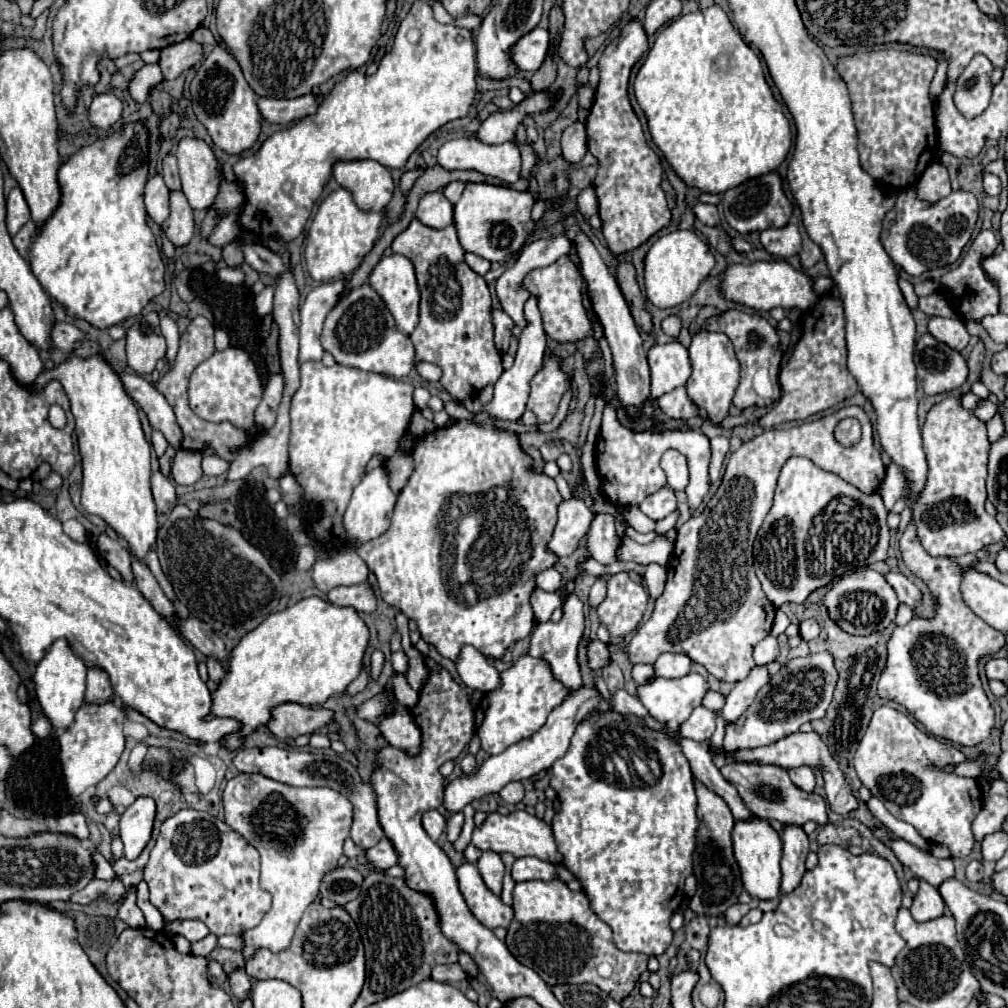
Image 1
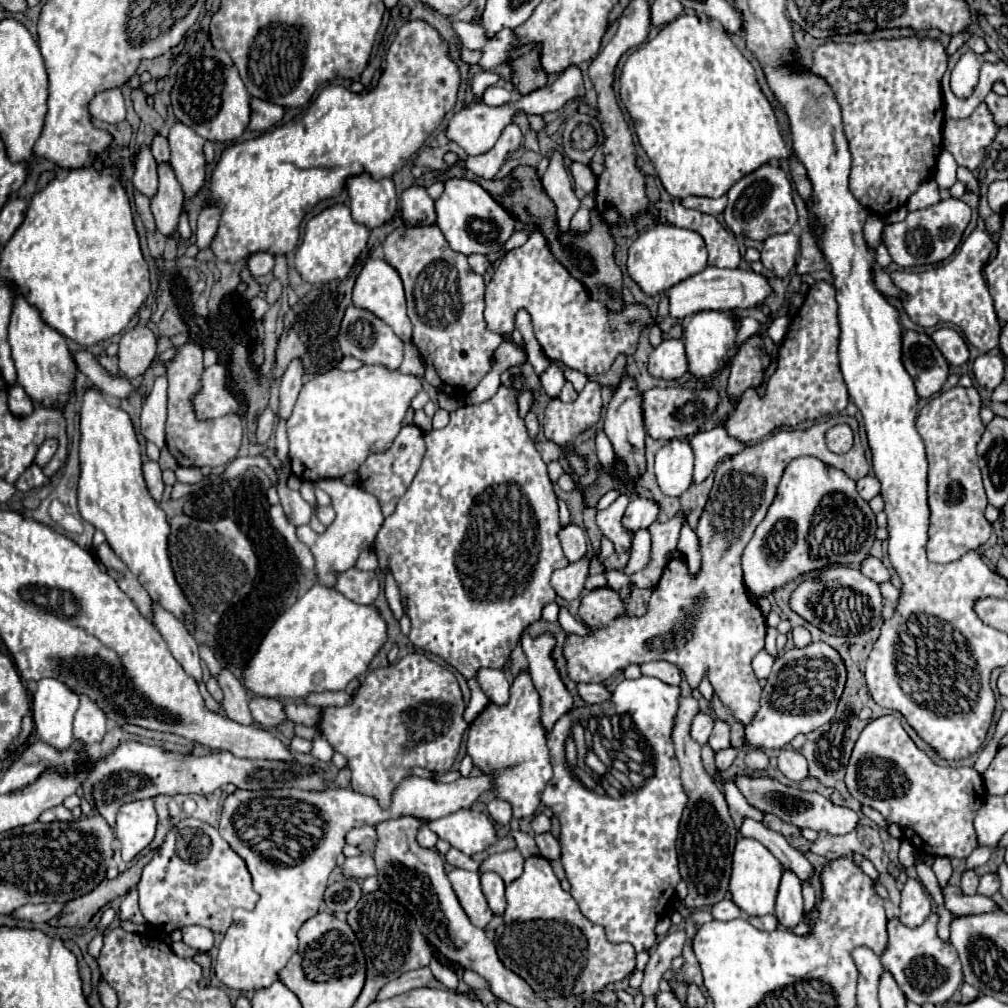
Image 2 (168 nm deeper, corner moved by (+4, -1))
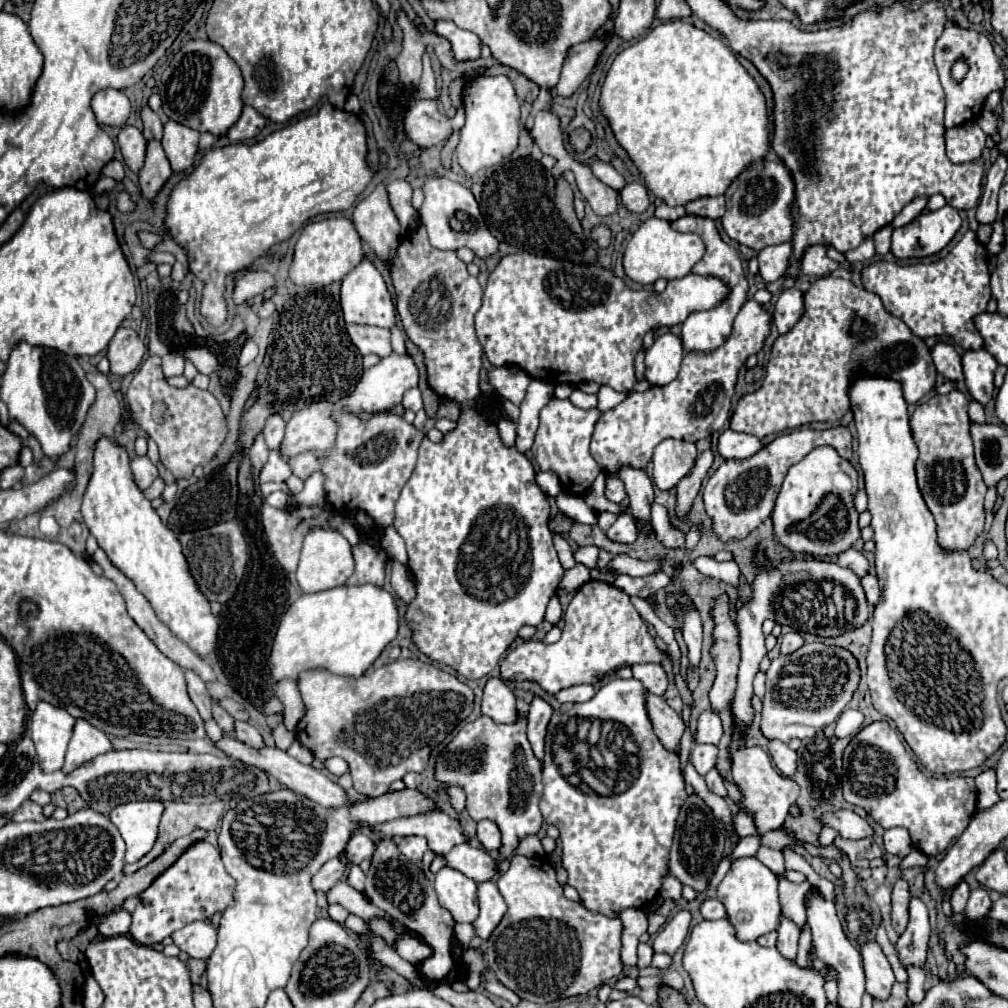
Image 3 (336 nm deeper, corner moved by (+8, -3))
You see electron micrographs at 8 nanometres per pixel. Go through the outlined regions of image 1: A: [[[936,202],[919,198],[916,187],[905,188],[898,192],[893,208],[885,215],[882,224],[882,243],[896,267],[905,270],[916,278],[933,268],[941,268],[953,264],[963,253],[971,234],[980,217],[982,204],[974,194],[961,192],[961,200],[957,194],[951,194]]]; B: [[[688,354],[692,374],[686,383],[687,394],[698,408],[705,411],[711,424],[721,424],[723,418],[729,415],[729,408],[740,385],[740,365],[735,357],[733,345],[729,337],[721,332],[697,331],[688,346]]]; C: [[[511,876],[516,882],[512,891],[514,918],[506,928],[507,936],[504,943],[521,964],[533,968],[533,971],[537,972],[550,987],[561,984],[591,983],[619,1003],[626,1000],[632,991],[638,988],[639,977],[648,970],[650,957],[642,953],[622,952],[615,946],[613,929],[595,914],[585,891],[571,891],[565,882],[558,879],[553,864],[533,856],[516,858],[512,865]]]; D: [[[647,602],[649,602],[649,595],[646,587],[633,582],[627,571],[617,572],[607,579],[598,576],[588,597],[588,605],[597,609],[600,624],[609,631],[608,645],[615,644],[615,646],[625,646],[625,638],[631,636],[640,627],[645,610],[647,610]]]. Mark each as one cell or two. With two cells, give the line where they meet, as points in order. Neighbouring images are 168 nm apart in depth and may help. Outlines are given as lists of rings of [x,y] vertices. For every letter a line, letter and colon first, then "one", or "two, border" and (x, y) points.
A: one
B: one
C: two, border (557, 879), (528, 879), (516, 882)
D: two, border (606, 579), (606, 594), (596, 608)

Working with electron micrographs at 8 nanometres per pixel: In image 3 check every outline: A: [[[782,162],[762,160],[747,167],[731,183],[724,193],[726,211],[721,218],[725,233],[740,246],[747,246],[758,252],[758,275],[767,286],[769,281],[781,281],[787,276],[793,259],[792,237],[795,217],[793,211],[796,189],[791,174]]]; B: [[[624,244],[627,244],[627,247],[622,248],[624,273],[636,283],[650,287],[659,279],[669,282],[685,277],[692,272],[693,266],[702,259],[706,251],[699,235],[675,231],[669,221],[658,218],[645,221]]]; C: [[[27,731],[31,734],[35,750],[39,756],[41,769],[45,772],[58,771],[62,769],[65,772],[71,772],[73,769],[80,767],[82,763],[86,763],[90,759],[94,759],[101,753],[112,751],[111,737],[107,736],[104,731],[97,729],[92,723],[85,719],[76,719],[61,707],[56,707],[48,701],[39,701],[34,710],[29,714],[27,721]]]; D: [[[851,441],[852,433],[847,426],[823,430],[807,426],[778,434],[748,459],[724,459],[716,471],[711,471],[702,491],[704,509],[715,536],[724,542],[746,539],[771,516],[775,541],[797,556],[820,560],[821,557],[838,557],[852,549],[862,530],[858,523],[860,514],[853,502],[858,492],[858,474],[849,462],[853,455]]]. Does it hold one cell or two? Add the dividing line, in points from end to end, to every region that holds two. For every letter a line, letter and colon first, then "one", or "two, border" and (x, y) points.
A: two, border (791, 242), (770, 244), (757, 251)
B: one
C: two, border (76, 720), (72, 726), (65, 749), (62, 768)
D: two, border (848, 461), (831, 446), (815, 446), (787, 470), (776, 494), (771, 515)

